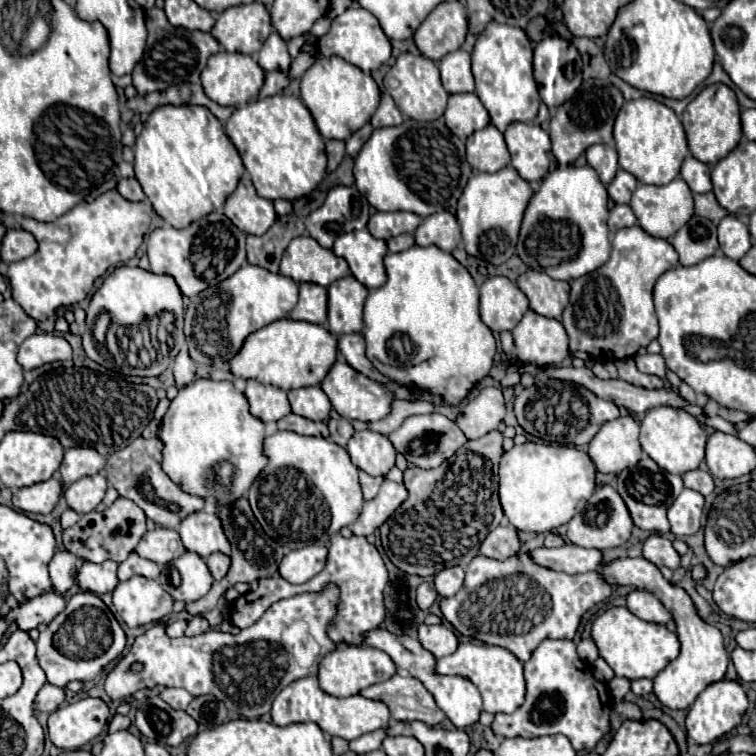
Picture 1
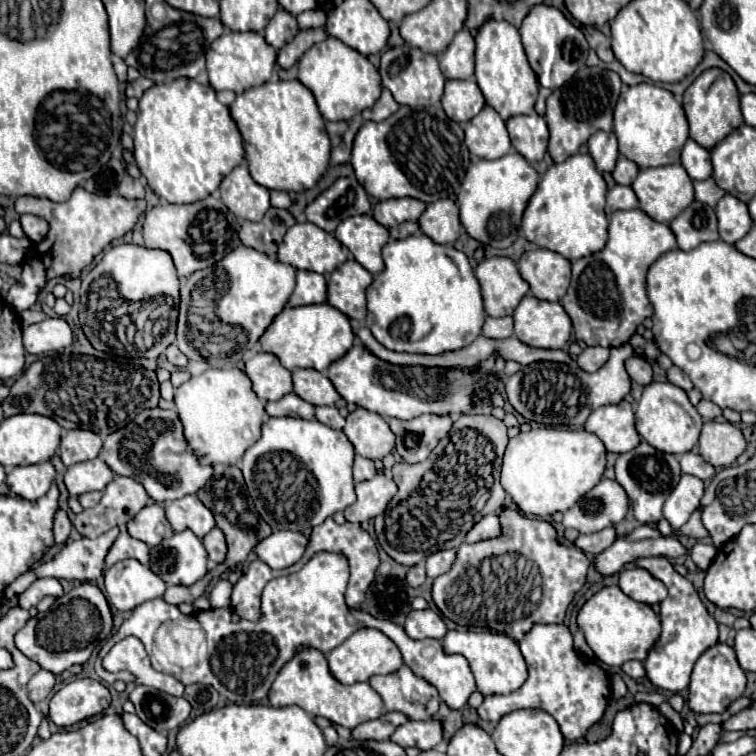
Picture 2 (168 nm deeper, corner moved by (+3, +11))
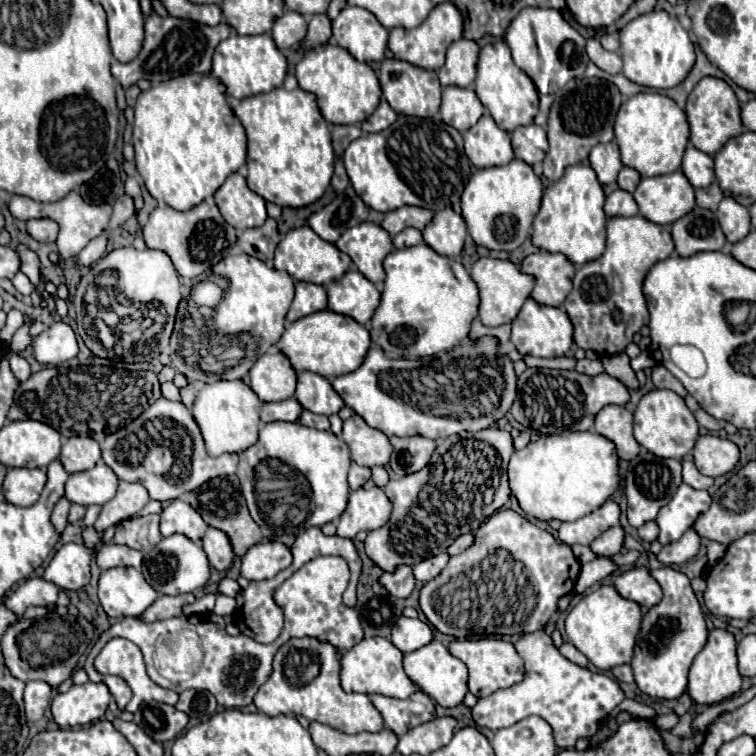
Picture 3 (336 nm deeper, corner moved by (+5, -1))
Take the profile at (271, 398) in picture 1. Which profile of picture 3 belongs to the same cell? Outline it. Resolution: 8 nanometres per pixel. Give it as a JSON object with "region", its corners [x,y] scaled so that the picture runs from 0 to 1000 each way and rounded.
{"region":[[[352,466],[331,489],[331,513],[347,532],[386,526],[392,516],[392,489],[373,466]]]}

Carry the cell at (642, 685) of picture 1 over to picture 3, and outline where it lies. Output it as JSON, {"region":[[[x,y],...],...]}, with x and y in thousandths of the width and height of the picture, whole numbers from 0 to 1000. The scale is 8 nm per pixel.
{"region":[[[820,878],[820,881],[812,881],[810,884],[810,892],[817,902],[839,902],[839,894],[836,894],[836,884],[831,878]]]}

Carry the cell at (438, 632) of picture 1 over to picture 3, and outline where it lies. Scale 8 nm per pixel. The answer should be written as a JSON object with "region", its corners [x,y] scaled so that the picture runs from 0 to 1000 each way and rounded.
{"region":[[[529,815],[519,831],[519,852],[532,862],[548,862],[571,847],[571,833],[553,817]]]}

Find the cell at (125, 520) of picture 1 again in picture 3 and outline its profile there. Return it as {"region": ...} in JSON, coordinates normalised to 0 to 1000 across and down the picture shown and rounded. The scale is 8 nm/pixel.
{"region":[[[159,638],[153,656],[135,669],[124,698],[140,701],[164,685],[183,680],[196,667],[196,661],[196,648],[185,638]]]}

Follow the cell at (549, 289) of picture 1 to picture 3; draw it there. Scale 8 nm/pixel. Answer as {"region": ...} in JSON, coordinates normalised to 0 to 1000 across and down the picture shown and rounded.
{"region":[[[720,331],[696,339],[688,357],[709,368],[704,394],[722,405],[743,405],[757,384],[757,368],[762,360],[759,349],[746,336]]]}

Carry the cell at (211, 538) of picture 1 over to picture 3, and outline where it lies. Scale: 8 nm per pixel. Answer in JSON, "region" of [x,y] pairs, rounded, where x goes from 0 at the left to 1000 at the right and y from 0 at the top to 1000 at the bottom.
{"region":[[[233,659],[222,664],[222,669],[214,675],[214,688],[212,688],[212,704],[214,709],[228,709],[228,706],[243,706],[259,720],[265,720],[275,693],[267,688],[267,683],[243,661]]]}

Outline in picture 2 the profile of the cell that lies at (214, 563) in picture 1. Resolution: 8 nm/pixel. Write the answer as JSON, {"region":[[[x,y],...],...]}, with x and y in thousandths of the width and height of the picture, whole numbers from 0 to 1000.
{"region":[[[283,698],[280,704],[275,704],[275,709],[267,717],[280,743],[294,743],[299,738],[299,714],[291,698]]]}

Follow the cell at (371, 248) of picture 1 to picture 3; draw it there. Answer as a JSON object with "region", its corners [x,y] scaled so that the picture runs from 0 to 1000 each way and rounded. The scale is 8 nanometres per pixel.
{"region":[[[479,294],[468,302],[460,302],[444,325],[458,333],[471,354],[497,378],[503,378],[511,368],[505,344],[513,339],[513,333],[521,331],[516,310],[492,294]]]}

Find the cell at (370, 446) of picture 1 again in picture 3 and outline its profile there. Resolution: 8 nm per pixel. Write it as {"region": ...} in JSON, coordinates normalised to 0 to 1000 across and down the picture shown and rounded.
{"region":[[[466,548],[455,558],[455,585],[463,593],[466,608],[476,616],[511,616],[519,601],[519,587],[508,571],[487,563],[479,550]]]}

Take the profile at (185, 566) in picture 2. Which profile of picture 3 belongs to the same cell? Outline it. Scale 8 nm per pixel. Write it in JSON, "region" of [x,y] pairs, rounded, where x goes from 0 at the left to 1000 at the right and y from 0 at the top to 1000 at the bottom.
{"region":[[[228,706],[222,712],[214,712],[198,730],[190,733],[188,759],[209,786],[233,788],[267,778],[278,765],[278,746],[267,722],[257,720],[243,706]]]}

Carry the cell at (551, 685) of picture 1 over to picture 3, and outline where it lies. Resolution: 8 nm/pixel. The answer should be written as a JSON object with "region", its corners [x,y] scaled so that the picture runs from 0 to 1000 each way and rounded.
{"region":[[[720,833],[690,839],[680,854],[693,873],[693,897],[675,910],[664,910],[643,923],[632,923],[630,934],[624,937],[624,947],[632,960],[659,966],[709,944],[728,958],[735,987],[749,992],[759,989],[765,976],[783,976],[804,944],[825,926],[825,915],[812,897],[786,892],[778,884],[746,870]]]}

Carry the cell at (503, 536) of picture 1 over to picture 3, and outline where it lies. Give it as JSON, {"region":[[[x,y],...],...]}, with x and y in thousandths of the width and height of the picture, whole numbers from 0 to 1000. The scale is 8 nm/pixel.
{"region":[[[611,706],[611,709],[606,709],[606,712],[593,722],[590,730],[593,730],[595,735],[608,733],[608,730],[614,730],[624,717],[627,717],[627,709],[624,709],[624,706]]]}

